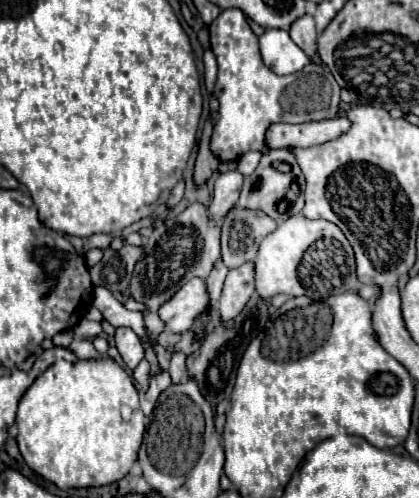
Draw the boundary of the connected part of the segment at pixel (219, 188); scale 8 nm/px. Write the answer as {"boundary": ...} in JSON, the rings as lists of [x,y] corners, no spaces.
{"boundary":[[[240,171],[222,173],[222,175],[216,179],[214,197],[212,197],[212,203],[210,203],[210,207],[208,207],[210,217],[212,217],[214,221],[218,221],[220,217],[224,217],[224,215],[238,203],[240,189],[242,189],[242,181],[244,181],[244,175],[242,175]]]}

